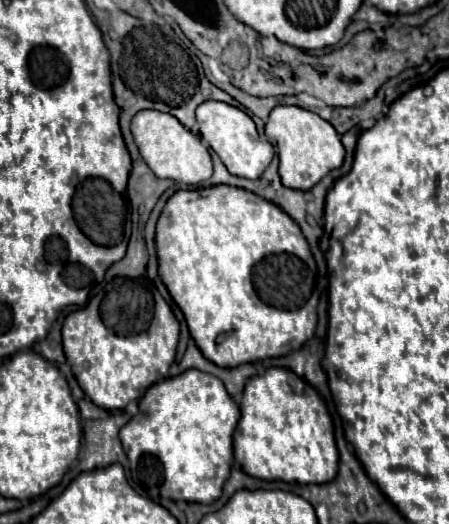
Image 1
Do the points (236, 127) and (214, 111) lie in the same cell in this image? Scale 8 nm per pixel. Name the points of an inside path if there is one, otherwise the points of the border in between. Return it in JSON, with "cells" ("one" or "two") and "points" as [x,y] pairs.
{"cells":"one","points":[[227,115]]}

